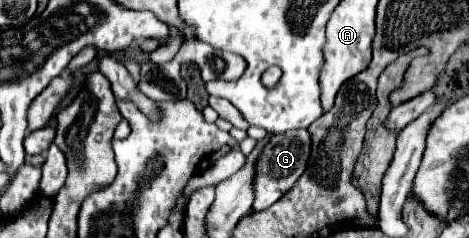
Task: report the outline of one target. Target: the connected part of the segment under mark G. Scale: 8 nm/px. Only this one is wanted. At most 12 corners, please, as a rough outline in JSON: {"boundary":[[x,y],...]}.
{"boundary":[[306,129],[274,135],[256,165],[252,213],[270,207],[306,171]]}

